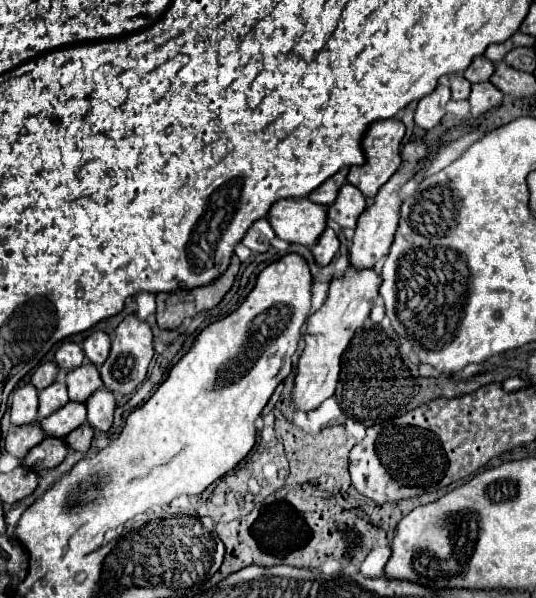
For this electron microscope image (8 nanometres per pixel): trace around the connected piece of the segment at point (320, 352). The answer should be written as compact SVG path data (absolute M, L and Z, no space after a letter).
M347 266L341 278L331 280L331 288L323 306L309 316L305 328L305 350L299 358L297 376L295 376L295 408L299 410L313 410L325 398L329 398L339 382L341 372L341 356L349 346L357 328L361 328L371 314L373 300L379 296L381 274L375 268L357 270L355 266Z

